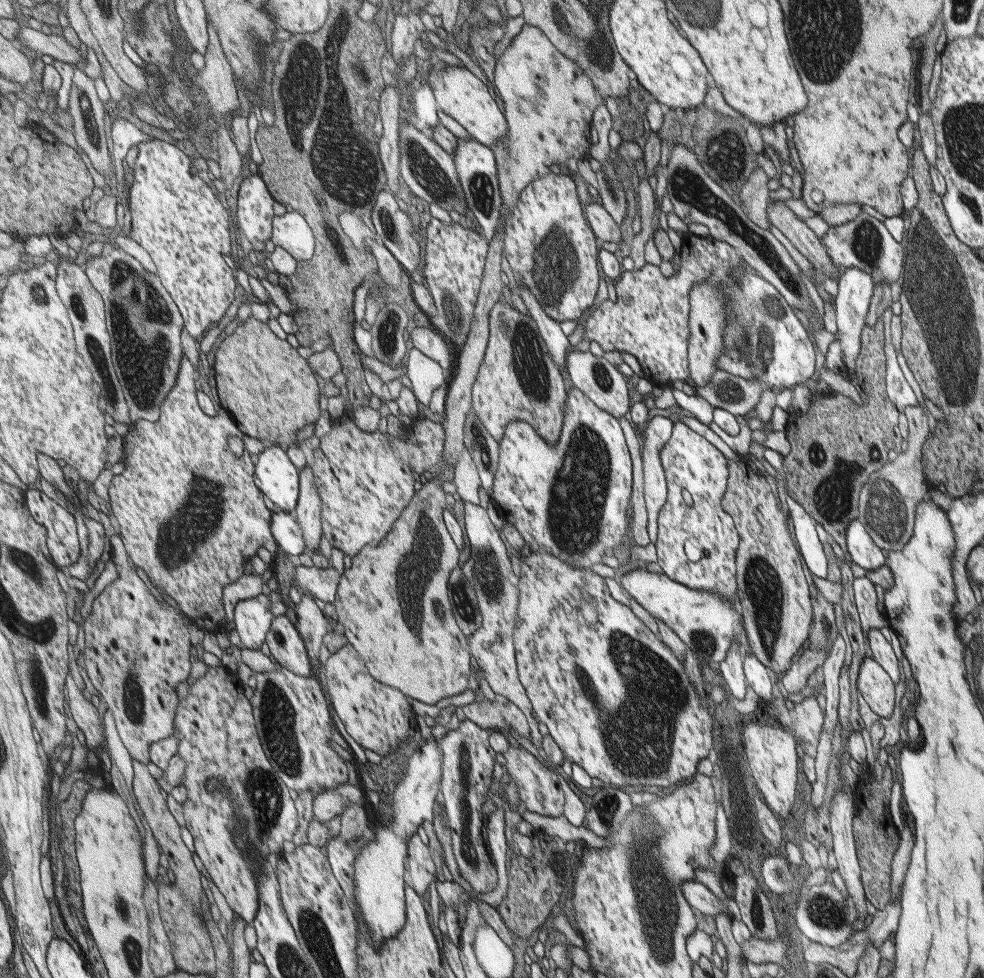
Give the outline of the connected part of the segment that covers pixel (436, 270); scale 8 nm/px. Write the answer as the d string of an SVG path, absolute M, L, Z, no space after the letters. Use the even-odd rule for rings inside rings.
M432 218L424 232L427 244L422 272L424 283L432 292L437 308L436 315L430 316L431 324L442 334L454 336L459 343L460 338L467 336L472 327L490 241L482 234L471 230L465 221L445 224L437 218Z

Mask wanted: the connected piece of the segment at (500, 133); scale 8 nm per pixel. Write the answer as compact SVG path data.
M446 65L441 67L441 70L431 70L427 81L435 92L438 107L457 121L473 139L488 147L493 147L497 141L503 141L503 136L510 130L507 128L508 119L499 104L493 100L489 86L473 72L465 67Z

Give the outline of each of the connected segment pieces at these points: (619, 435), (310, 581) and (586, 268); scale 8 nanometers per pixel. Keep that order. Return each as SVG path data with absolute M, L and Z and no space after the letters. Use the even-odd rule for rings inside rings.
M573 387L568 392L568 400L564 405L562 433L557 443L552 445L547 442L531 423L513 421L508 425L503 440L500 442L500 463L494 478L491 498L499 504L506 520L510 521L518 529L524 542L530 547L531 552L548 552L559 557L560 561L569 565L569 567L573 566L577 570L590 569L591 565L601 563L601 556L605 556L607 548L617 548L621 544L621 538L627 532L627 508L629 508L632 474L632 462L629 458L630 454L618 419L597 408L594 402L591 402L580 390Z
M297 566L295 569L294 586L310 593L315 598L331 603L337 599L337 589L341 583L341 572L335 568L323 569L307 568L307 566Z
M554 170L551 172L551 175L534 180L521 193L519 204L514 208L514 211L508 216L508 220L505 222L505 258L512 272L515 274L514 278L517 285L519 287L523 285L528 286L533 291L533 294L536 294L537 300L544 306L547 314L551 318L561 322L585 322L585 314L589 314L589 310L593 310L593 306L597 306L597 298L601 298L601 286L605 286L605 273L601 270L599 261L602 241L597 238L596 234L593 234L592 228L589 227L584 211L586 204L586 202L581 202L581 190L577 190L577 182L573 182L573 178L569 178L569 174L560 174Z

